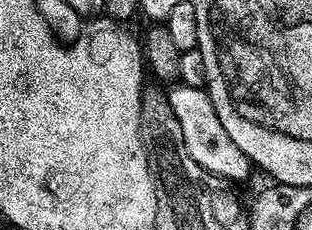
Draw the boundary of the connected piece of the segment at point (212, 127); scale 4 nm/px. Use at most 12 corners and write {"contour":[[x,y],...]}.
{"contour":[[202,86],[166,88],[185,149],[209,173],[249,178]]}

